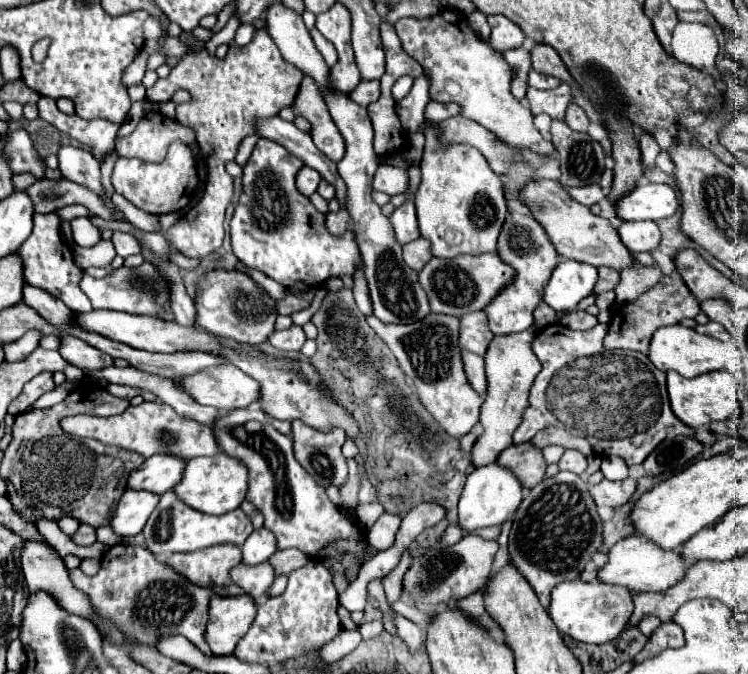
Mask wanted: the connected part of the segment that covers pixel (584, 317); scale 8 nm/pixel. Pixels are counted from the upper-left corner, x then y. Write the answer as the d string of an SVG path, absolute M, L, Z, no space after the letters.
M571 311L561 317L561 323L573 331L585 331L585 329L591 329L593 325L597 325L597 317L589 315L587 311Z

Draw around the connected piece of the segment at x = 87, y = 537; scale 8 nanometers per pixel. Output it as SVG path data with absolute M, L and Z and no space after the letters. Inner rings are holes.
M81 523L79 529L71 535L71 539L75 545L91 545L91 543L95 543L95 529L91 525Z

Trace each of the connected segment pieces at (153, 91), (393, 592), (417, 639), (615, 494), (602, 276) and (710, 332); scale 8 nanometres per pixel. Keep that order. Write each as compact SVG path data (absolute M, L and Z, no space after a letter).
M257 29L249 45L231 45L225 59L211 57L203 49L197 55L185 57L169 77L159 79L147 89L146 97L154 103L171 100L178 89L187 89L193 97L191 103L177 105L177 121L195 131L201 155L207 163L207 187L201 201L165 233L167 241L185 257L203 259L221 247L225 237L225 209L233 199L233 177L225 171L225 165L235 161L239 143L247 135L257 133L257 119L275 117L283 107L289 107L295 101L301 81L303 73L281 57L267 31Z
M401 559L399 565L387 577L383 577L383 587L385 587L385 595L387 595L389 605L399 601L399 597L401 597L401 579L403 579L407 569L409 569L409 559Z
M397 615L395 623L397 623L399 637L401 637L403 641L407 641L409 651L411 651L411 653L413 653L413 651L419 651L421 645L423 645L423 637L421 637L421 629L419 629L419 625L415 625L413 621L409 621L409 619L401 617L401 615Z
M627 477L623 481L607 481L603 479L597 485L589 487L591 497L595 499L597 505L607 505L607 507L619 507L623 503L627 503L635 491L637 483L635 479Z
M599 267L597 271L599 271L599 279L595 283L595 293L615 289L615 285L619 283L619 273L615 269L609 269L609 267Z
M709 321L707 325L698 324L697 327L695 327L694 329L697 329L699 333L703 333L703 335L715 337L715 339L721 341L726 340L728 337L730 337L729 333L727 332L727 329L725 329L723 325L714 321Z

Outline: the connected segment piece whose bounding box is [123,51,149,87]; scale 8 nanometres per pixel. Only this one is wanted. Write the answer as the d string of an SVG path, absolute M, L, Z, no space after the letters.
M141 51L141 53L135 57L135 61L125 69L125 73L123 73L123 85L125 85L125 87L131 87L131 85L135 85L135 83L141 83L143 75L145 75L147 57L149 57L149 55L147 55L145 51Z

